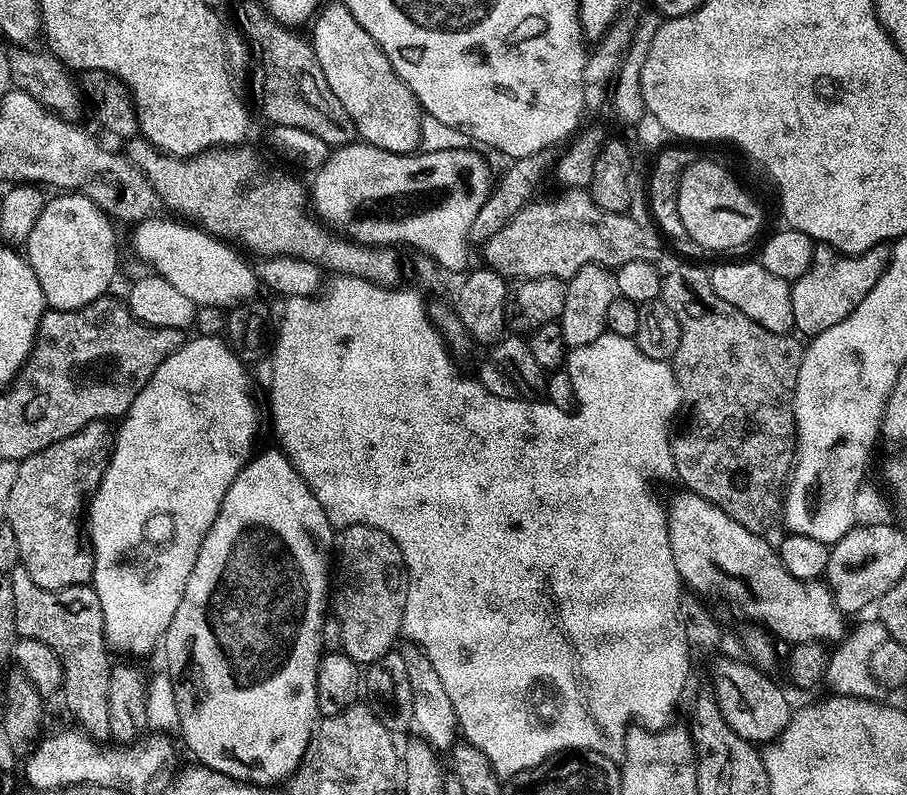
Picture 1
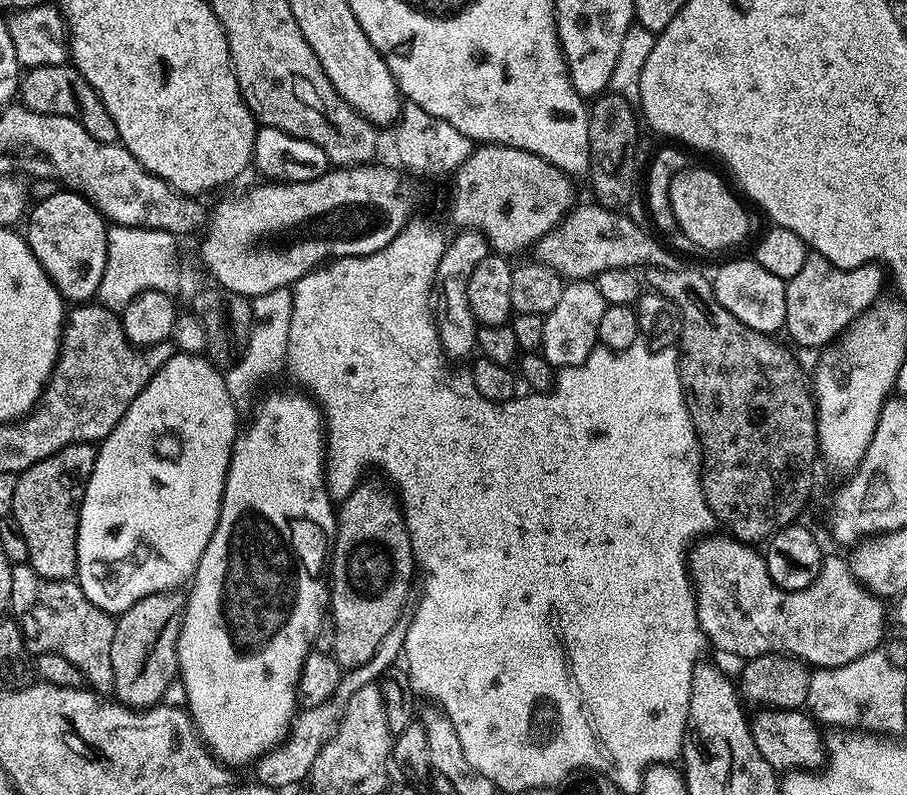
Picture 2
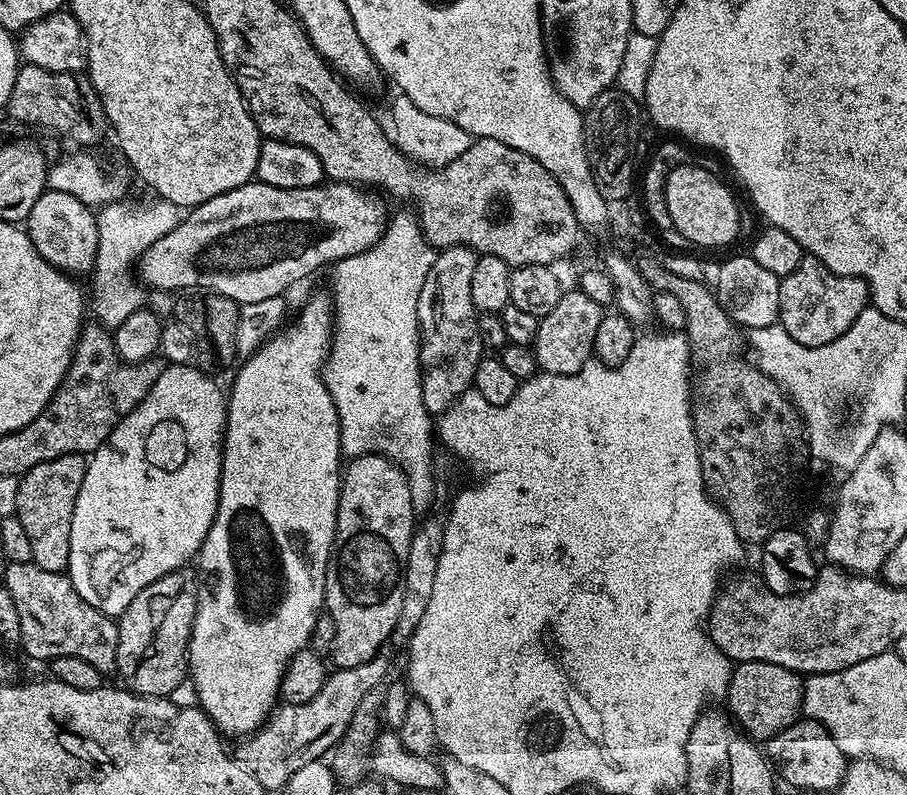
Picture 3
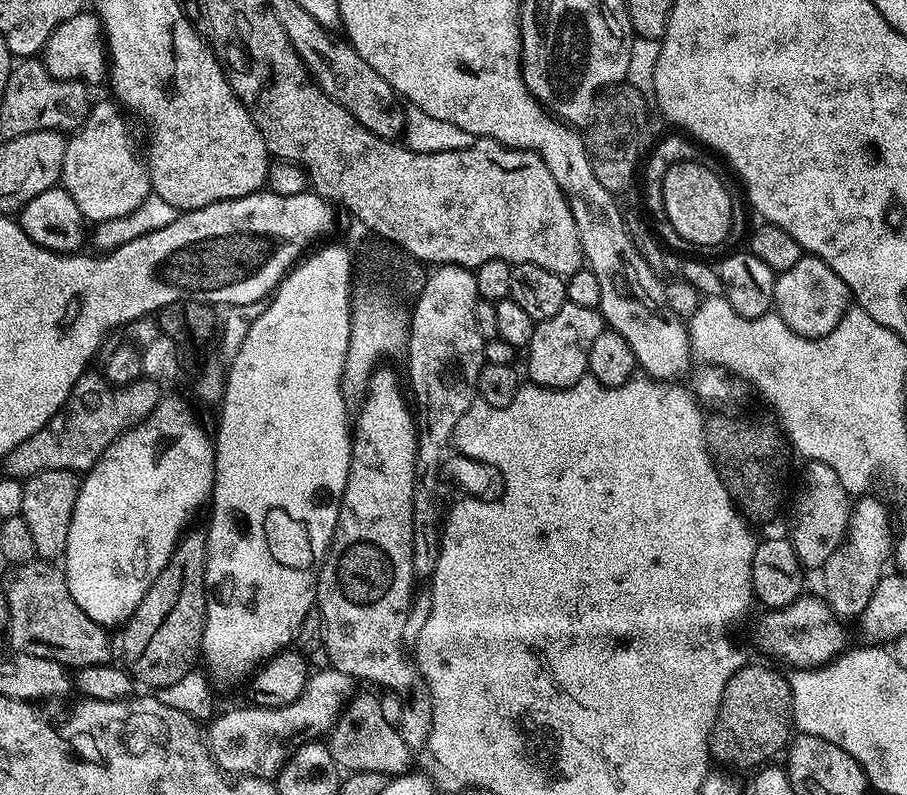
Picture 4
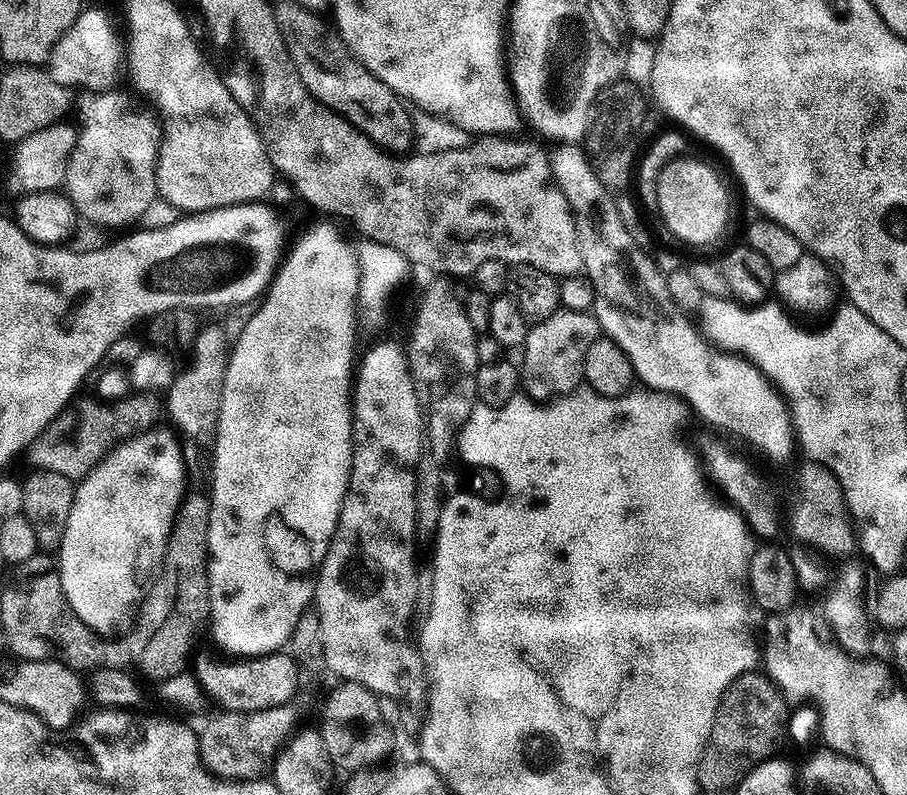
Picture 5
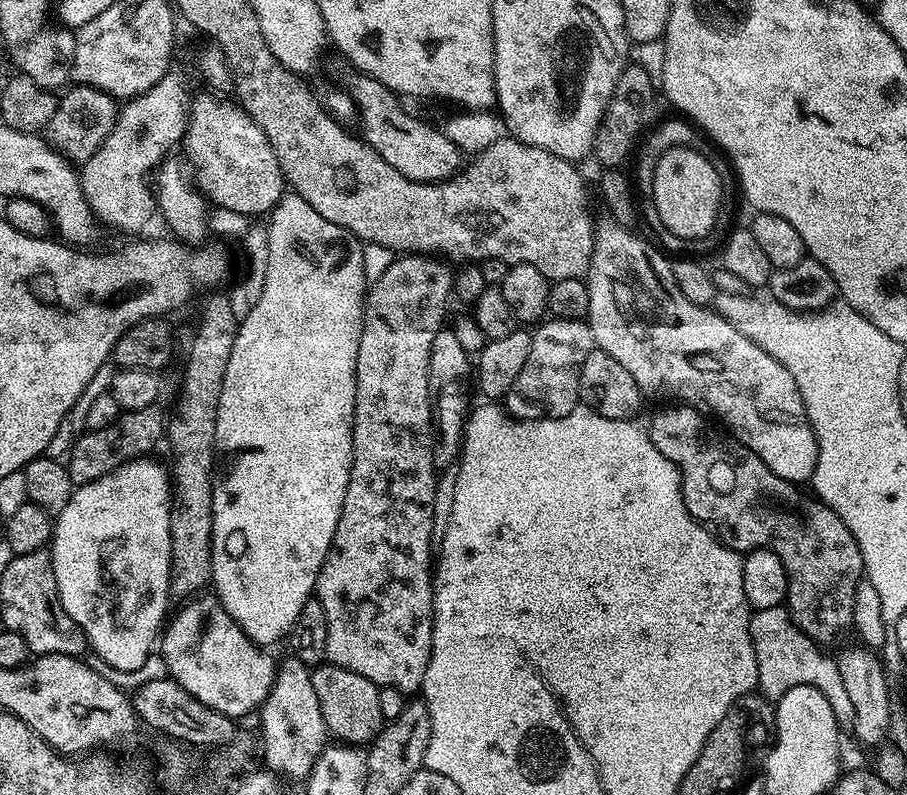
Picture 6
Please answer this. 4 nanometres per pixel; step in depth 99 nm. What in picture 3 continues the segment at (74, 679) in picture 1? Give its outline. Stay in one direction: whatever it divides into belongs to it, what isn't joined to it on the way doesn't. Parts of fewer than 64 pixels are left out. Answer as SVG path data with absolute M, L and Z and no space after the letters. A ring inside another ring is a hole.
M9 563L2 575L2 586L10 590L10 598L14 598L14 606L18 606L18 644L34 659L51 662L59 656L86 658L86 662L102 674L116 672L117 621L81 598L64 572L42 570L34 563Z

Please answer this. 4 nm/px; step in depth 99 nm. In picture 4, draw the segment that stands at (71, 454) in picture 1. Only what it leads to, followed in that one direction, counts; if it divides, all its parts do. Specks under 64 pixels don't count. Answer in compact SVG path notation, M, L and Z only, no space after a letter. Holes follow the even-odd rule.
M46 470L23 481L22 510L26 526L30 526L30 535L34 537L37 557L41 560L56 562L61 559L68 545L72 511L78 502L82 480L70 470Z

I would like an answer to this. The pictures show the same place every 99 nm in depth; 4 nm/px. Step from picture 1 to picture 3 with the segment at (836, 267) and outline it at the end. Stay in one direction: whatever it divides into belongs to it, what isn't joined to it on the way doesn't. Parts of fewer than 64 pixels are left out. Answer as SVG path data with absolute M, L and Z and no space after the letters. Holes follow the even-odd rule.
M805 254L798 266L794 266L794 270L781 279L778 323L786 330L786 334L790 334L790 338L794 338L794 342L807 348L817 348L834 342L843 332L850 330L858 314L862 314L869 304L865 280L858 276L834 274L834 270L827 268L818 258Z

